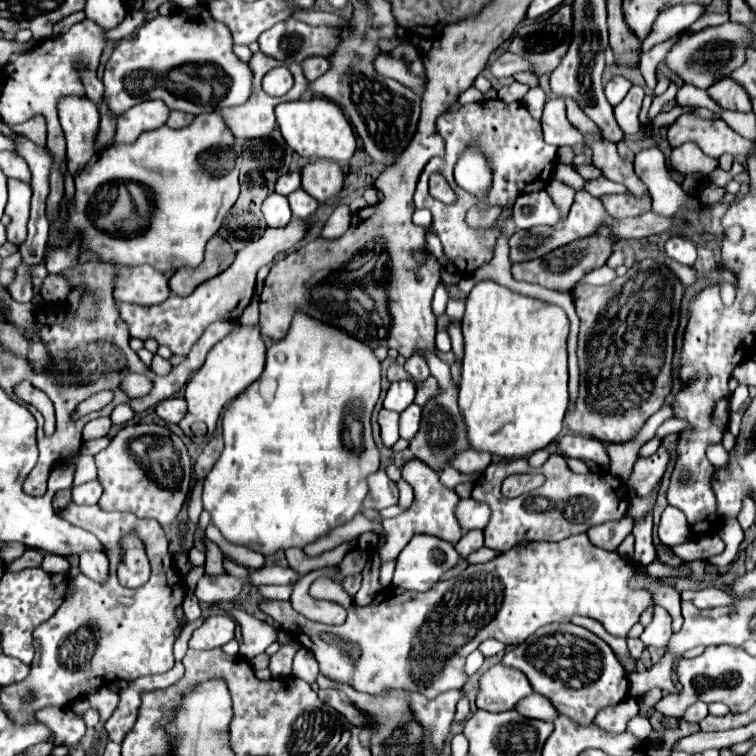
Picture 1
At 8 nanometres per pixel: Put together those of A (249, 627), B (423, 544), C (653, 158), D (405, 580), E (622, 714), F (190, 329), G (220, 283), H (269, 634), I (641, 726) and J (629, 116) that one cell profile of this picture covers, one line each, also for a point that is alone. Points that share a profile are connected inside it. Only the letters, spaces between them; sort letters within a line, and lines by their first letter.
A H
B D
C
E
F G
I
J

